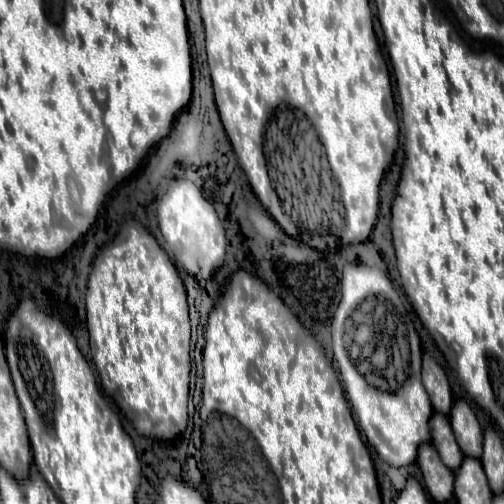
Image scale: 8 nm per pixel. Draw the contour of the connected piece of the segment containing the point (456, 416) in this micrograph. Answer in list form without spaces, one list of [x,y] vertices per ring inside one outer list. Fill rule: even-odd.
[[[465,400],[455,402],[455,406],[449,414],[449,422],[451,422],[453,434],[457,438],[457,444],[463,452],[463,456],[479,460],[481,448],[483,448],[483,432],[479,428],[479,422],[477,422],[471,406]]]

